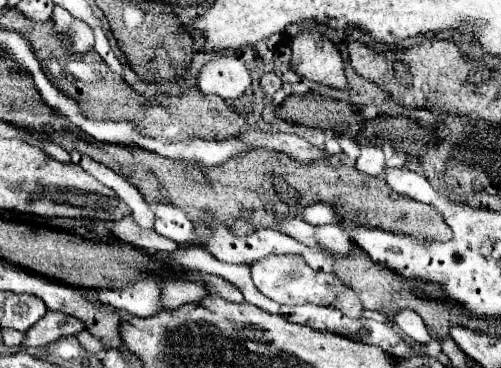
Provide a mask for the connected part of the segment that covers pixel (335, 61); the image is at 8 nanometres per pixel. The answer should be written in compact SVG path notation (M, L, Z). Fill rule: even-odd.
M304 32L292 40L290 70L334 90L344 90L348 86L344 76L344 60L338 48L320 32Z

